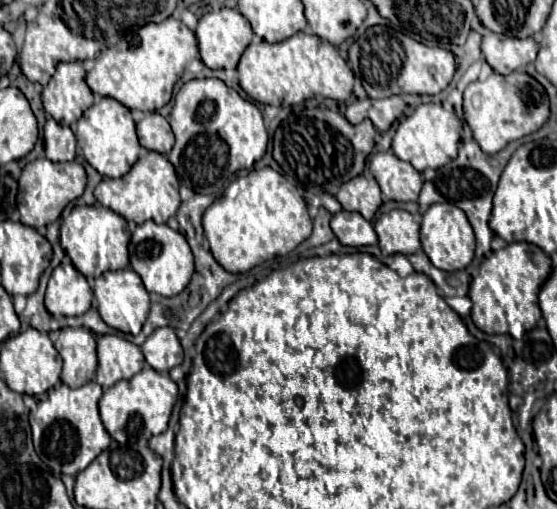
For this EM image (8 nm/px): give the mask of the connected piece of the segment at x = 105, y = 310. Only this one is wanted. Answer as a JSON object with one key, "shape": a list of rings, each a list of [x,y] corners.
{"shape":[[[132,268],[104,272],[100,278],[96,278],[94,298],[98,300],[98,312],[100,312],[102,320],[110,328],[120,330],[124,334],[132,334],[132,336],[136,336],[142,330],[142,324],[146,322],[148,310],[150,310],[150,296],[148,296],[140,276]]]}

